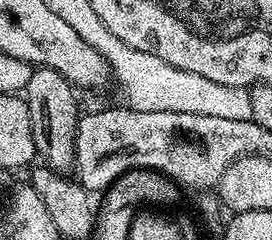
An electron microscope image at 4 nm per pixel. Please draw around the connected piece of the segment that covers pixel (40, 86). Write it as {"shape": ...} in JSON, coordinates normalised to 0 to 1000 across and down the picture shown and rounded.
{"shape":[[[132,279],[103,321],[85,404],[114,488],[118,567],[162,683],[239,721],[272,700],[272,596],[298,454],[283,446],[279,375],[224,304],[184,279]]]}

